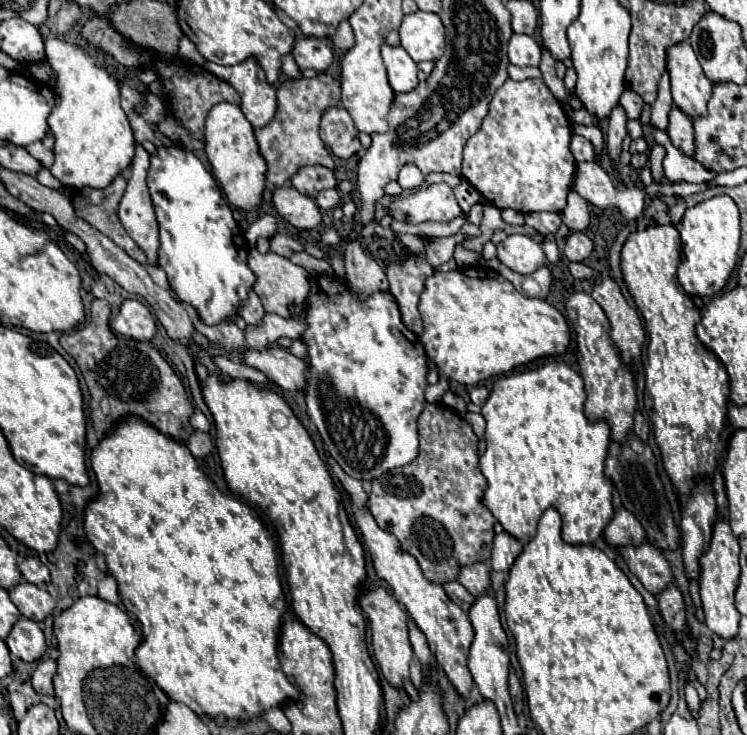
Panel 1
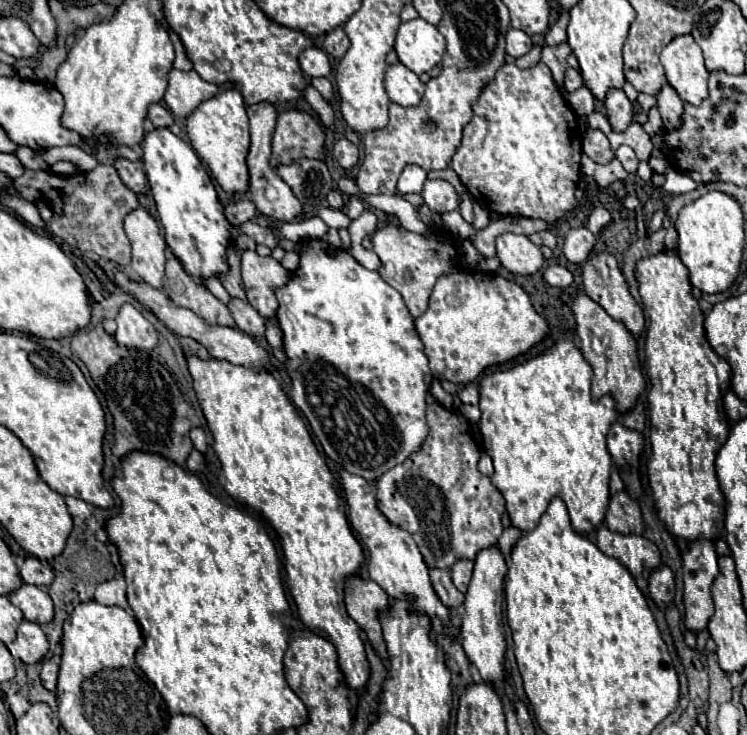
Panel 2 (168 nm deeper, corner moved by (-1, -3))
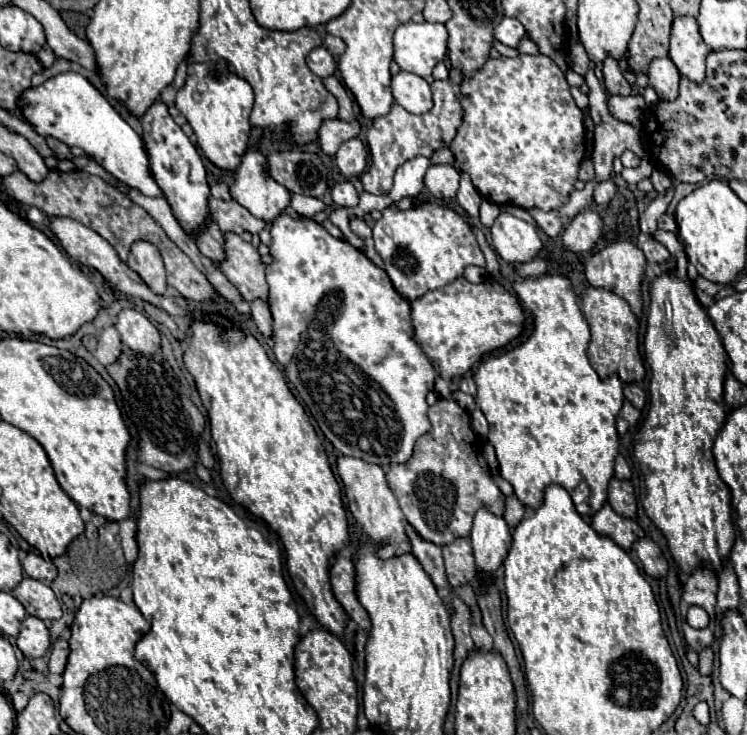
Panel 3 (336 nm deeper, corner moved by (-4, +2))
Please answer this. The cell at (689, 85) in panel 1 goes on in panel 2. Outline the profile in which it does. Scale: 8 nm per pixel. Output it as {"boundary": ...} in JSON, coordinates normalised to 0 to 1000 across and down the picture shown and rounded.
{"boundary":[[[924,45],[902,50],[886,67],[884,83],[894,113],[913,137],[932,143],[948,132],[948,94],[942,91],[940,69]]]}

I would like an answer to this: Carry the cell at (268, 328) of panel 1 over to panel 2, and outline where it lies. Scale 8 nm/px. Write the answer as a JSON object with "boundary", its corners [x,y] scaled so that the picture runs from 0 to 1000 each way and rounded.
{"boundary":[[[311,404],[311,407],[305,410],[305,420],[308,420],[308,426],[311,426],[311,431],[313,431],[313,437],[316,437],[319,448],[324,448],[327,453],[340,456],[340,459],[353,456],[356,434],[353,434],[353,431],[348,431],[348,429],[345,429],[345,423],[343,423],[343,420],[337,420],[329,410]]]}

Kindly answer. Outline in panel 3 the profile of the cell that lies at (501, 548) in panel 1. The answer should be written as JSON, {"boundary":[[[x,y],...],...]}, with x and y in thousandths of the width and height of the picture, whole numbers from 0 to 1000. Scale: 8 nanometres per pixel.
{"boundary":[[[681,675],[676,683],[676,699],[673,699],[681,718],[689,718],[700,707],[700,702],[703,702],[703,688],[689,675]]]}

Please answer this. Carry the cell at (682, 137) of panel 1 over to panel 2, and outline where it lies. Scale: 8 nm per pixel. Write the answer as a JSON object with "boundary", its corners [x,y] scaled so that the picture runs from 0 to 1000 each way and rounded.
{"boundary":[[[892,113],[884,127],[881,127],[881,151],[886,156],[886,165],[889,165],[889,173],[897,178],[900,173],[908,173],[910,170],[910,156],[916,151],[916,140],[910,135],[910,129]]]}

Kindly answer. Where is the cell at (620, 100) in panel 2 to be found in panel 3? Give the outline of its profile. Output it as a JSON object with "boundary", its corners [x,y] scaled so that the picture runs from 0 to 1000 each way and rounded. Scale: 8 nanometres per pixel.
{"boundary":[[[813,79],[807,84],[807,103],[810,103],[810,120],[815,128],[826,128],[826,131],[842,131],[845,128],[845,117],[834,106],[834,101],[831,101],[831,95],[821,79]]]}

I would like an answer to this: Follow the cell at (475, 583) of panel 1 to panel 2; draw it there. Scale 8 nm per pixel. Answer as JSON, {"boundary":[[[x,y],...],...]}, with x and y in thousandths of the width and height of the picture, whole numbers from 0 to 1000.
{"boundary":[[[613,761],[613,763],[602,771],[605,793],[608,793],[610,801],[618,804],[618,807],[624,807],[624,801],[627,801],[627,793],[629,793],[629,785],[632,785],[632,771],[635,771],[635,763],[629,763],[629,761]]]}

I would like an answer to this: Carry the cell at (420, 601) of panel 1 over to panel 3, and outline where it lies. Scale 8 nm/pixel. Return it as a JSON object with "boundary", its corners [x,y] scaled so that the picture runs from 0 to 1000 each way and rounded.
{"boundary":[[[454,620],[451,626],[451,642],[459,653],[462,672],[467,680],[467,694],[473,705],[483,713],[491,732],[502,732],[502,737],[513,737],[518,732],[518,743],[507,748],[507,759],[529,759],[529,754],[548,754],[550,751],[550,735],[545,729],[545,705],[534,694],[531,678],[521,667],[515,656],[515,642],[505,631],[491,631],[481,623],[465,623]]]}

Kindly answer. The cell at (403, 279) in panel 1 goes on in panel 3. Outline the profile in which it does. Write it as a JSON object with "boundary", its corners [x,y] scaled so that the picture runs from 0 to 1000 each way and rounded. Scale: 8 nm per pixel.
{"boundary":[[[582,275],[556,278],[542,288],[515,283],[513,297],[499,307],[499,327],[529,395],[548,411],[620,376],[622,359],[649,362],[649,348],[622,299],[612,288]]]}

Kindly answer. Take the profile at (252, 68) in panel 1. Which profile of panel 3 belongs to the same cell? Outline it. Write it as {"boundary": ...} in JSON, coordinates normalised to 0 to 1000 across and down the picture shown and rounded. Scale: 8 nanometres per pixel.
{"boundary":[[[341,171],[339,180],[336,180],[336,196],[333,196],[333,204],[328,207],[317,234],[315,234],[315,248],[309,253],[309,264],[312,269],[328,280],[339,294],[355,299],[355,302],[363,302],[368,299],[371,294],[376,294],[382,288],[382,283],[390,278],[390,261],[382,256],[382,253],[373,253],[373,248],[368,248],[360,237],[357,237],[357,215],[355,210],[344,201],[347,190],[352,185],[352,174]]]}

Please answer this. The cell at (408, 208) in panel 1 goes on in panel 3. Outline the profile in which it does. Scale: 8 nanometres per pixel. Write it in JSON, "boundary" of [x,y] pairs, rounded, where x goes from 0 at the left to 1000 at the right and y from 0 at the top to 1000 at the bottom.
{"boundary":[[[598,223],[574,226],[569,237],[569,256],[585,272],[604,272],[614,259],[614,234]]]}

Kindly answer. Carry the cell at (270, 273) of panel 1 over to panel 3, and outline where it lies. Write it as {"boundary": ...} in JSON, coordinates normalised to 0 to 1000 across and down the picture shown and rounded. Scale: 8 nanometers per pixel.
{"boundary":[[[301,318],[301,343],[301,356],[290,359],[293,367],[320,392],[331,411],[344,405],[357,411],[360,389],[355,384],[355,359],[344,337],[317,318]]]}

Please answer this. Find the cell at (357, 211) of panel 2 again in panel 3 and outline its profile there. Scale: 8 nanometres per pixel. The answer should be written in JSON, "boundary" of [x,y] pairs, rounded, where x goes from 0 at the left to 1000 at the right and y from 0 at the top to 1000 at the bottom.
{"boundary":[[[471,295],[469,301],[469,310],[485,325],[498,322],[498,312],[495,307],[493,307],[490,302],[485,302],[485,299],[478,295]]]}

